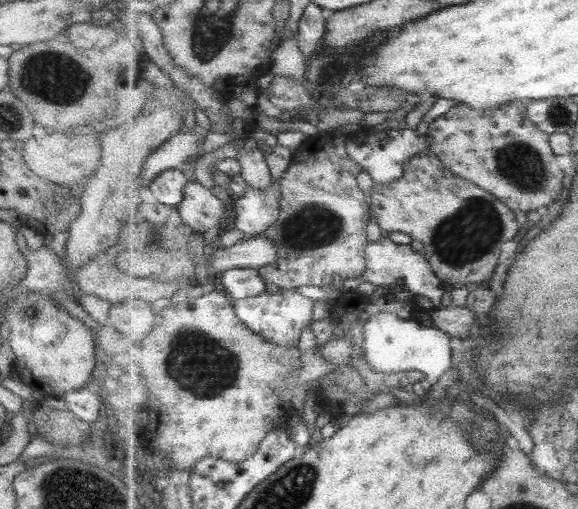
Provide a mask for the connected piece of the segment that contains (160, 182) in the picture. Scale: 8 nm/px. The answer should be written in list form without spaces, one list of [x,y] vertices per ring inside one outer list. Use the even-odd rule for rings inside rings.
[[[170,169],[160,173],[147,193],[149,197],[166,206],[178,207],[184,200],[188,183],[188,177],[184,176],[184,172]]]

